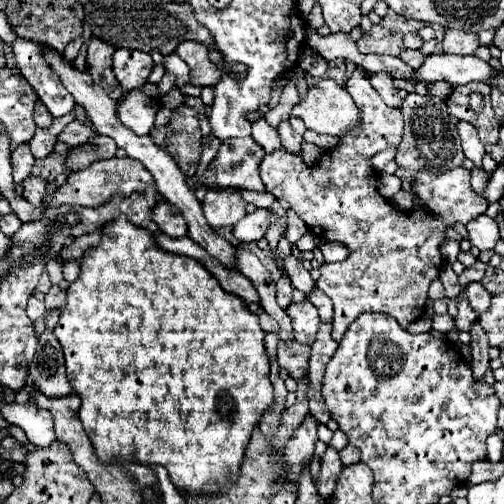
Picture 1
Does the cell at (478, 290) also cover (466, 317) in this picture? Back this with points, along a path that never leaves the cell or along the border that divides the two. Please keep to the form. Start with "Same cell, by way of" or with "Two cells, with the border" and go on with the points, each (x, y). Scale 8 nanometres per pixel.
Two cells, with the border (463, 293), (466, 293), (466, 296), (468, 297), (468, 302), (470, 302), (470, 306), (472, 306), (472, 308), (479, 315)

